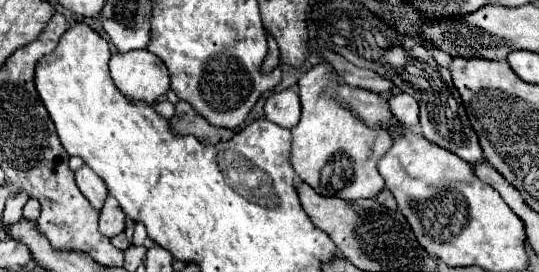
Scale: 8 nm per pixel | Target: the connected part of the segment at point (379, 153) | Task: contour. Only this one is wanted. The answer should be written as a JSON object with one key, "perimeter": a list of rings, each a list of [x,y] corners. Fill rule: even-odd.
{"perimeter":[[[318,64],[304,72],[298,80],[298,86],[302,118],[292,128],[290,164],[294,172],[320,196],[338,196],[342,200],[374,198],[384,188],[384,178],[376,170],[376,164],[384,156],[384,150],[390,148],[392,140],[386,130],[376,128],[374,124],[400,126],[388,112],[386,100],[368,90],[348,88],[326,64]],[[342,104],[348,104],[350,108],[344,108]]]}

